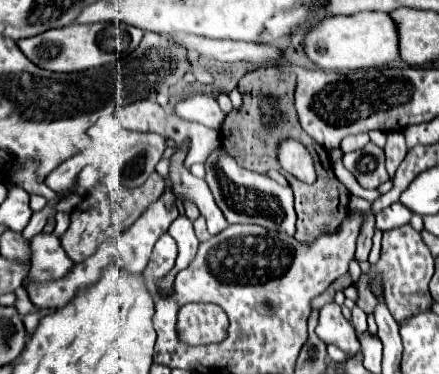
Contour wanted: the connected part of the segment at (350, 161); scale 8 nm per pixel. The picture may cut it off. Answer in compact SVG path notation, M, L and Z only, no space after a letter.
M368 143L364 149L344 155L344 167L356 177L356 181L364 189L376 189L384 181L388 181L384 163L384 151L374 143Z

